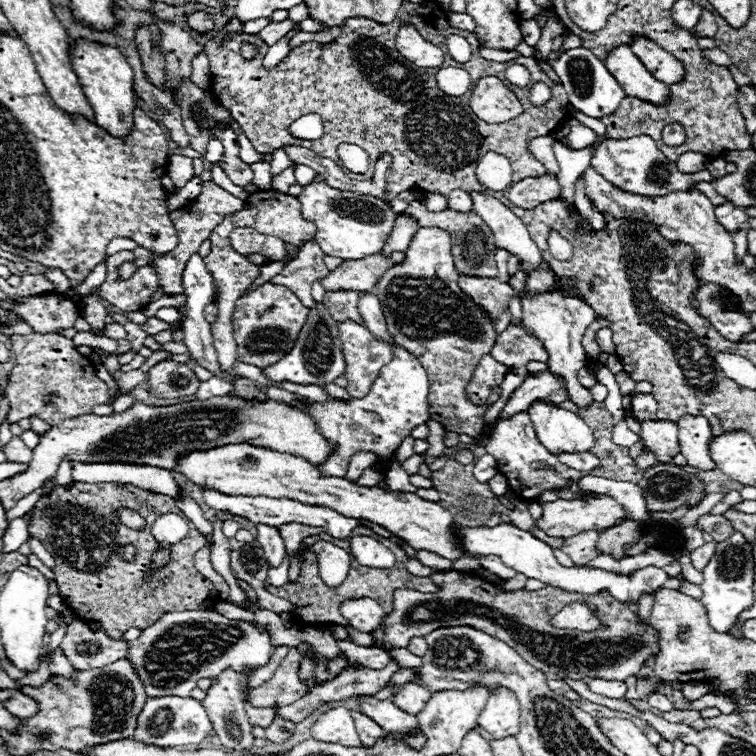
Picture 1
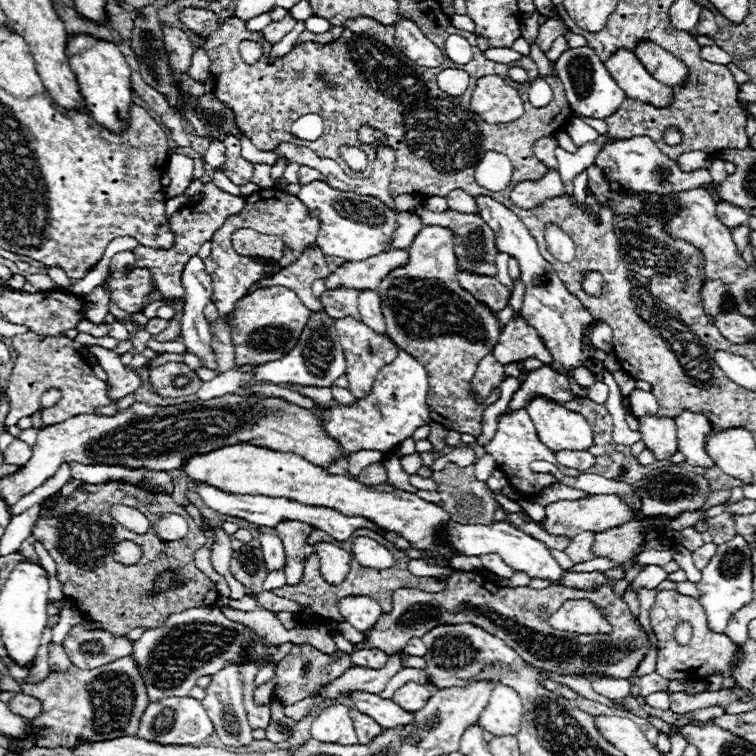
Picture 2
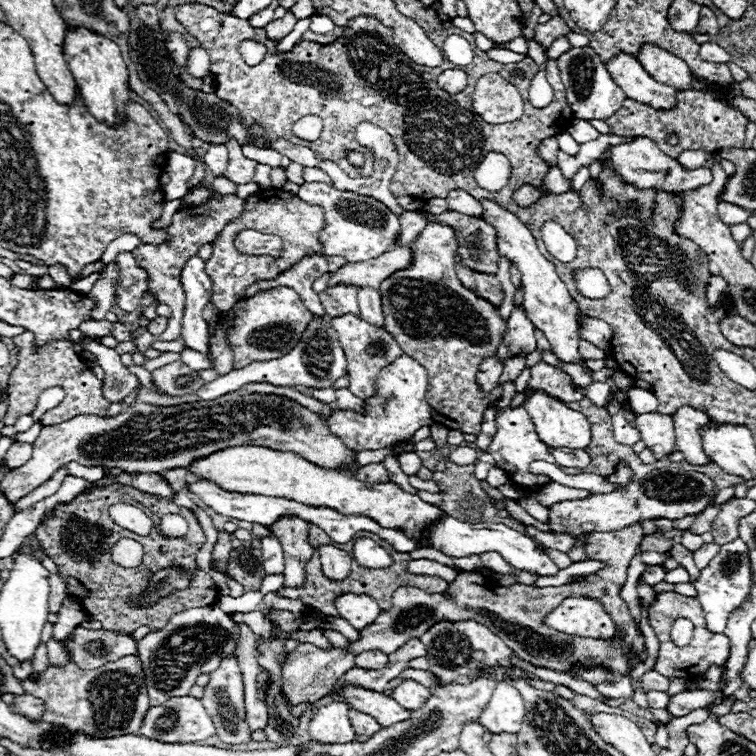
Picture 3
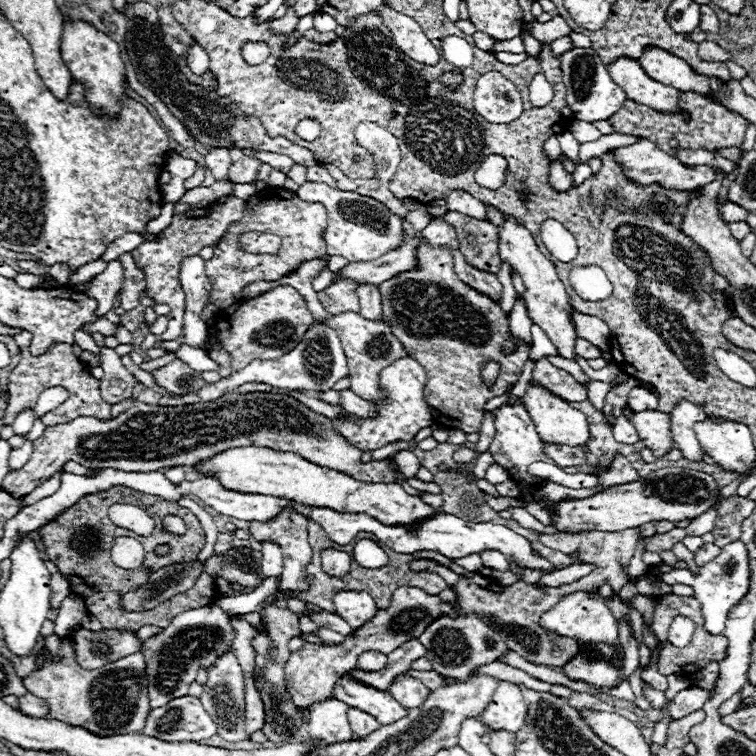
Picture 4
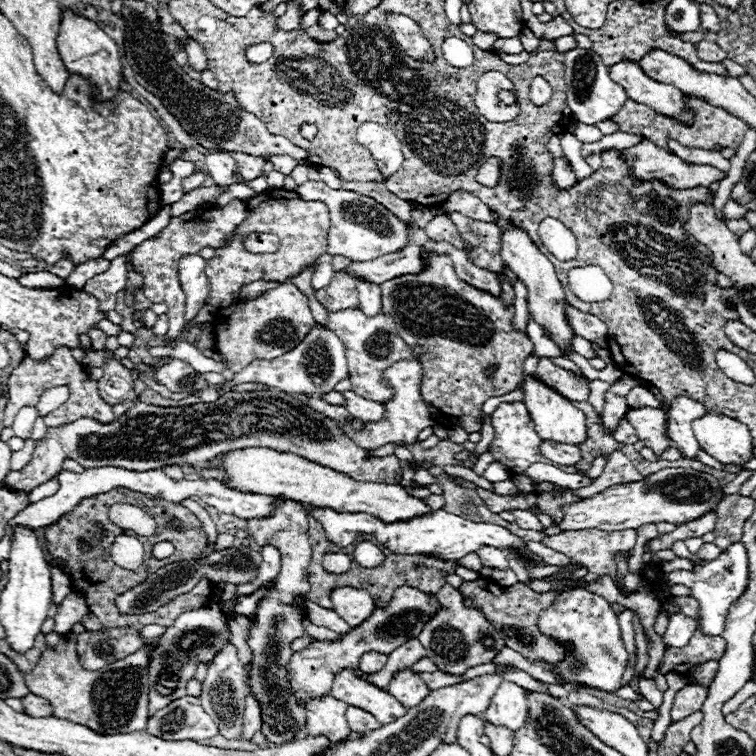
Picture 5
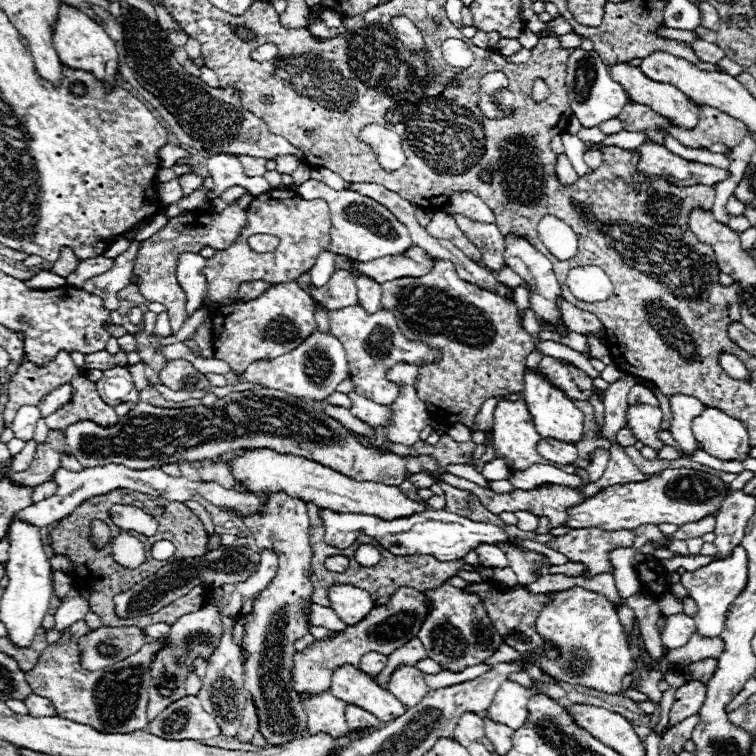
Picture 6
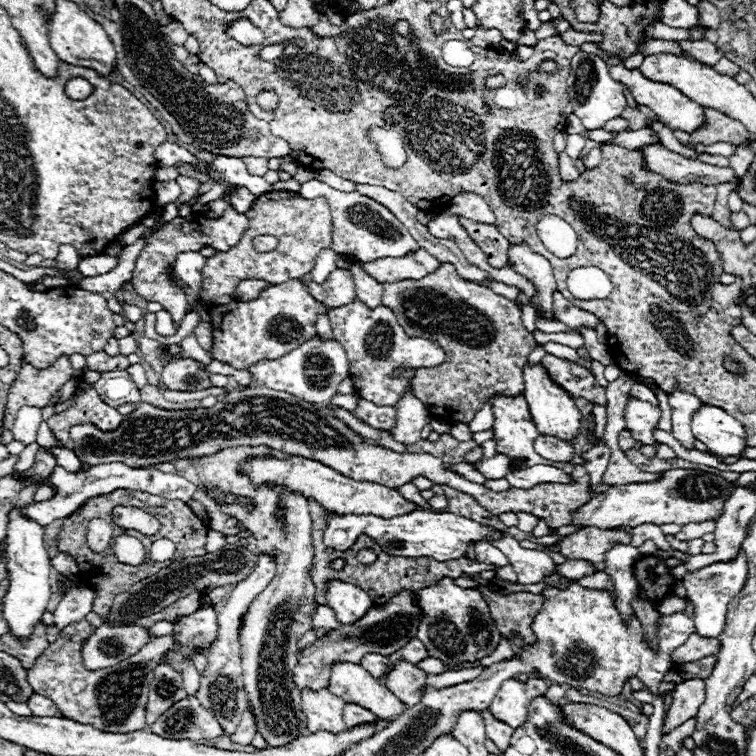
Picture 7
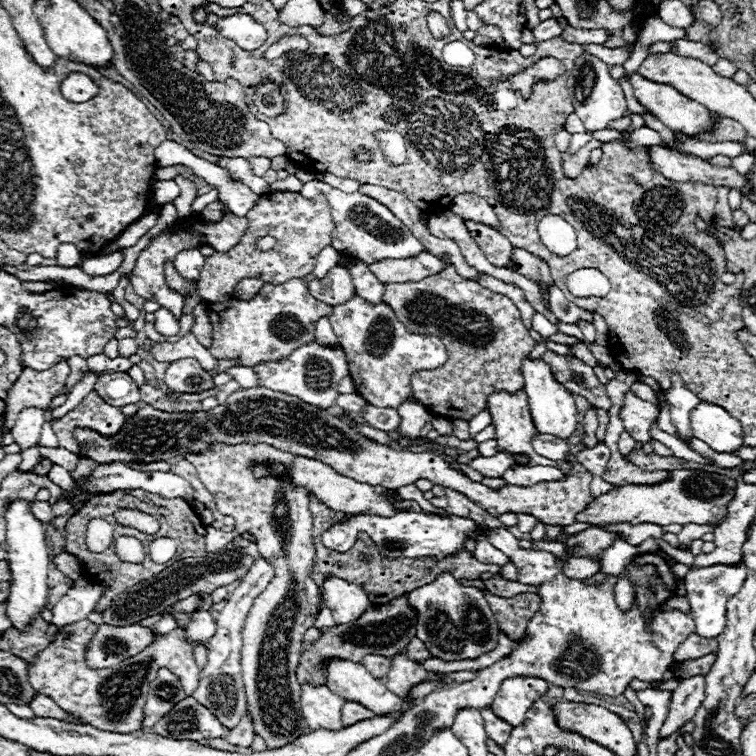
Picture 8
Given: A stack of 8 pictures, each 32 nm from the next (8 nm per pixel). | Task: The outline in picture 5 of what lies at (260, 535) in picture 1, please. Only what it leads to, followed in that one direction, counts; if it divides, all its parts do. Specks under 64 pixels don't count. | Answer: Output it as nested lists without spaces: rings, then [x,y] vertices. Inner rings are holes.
[[[264,546],[260,550],[262,554],[262,564],[260,564],[260,570],[258,570],[258,576],[254,578],[252,584],[242,584],[238,586],[238,590],[234,592],[234,596],[240,596],[240,594],[252,594],[254,590],[258,590],[264,582],[272,580],[278,576],[280,572],[280,552],[274,548],[274,546]]]

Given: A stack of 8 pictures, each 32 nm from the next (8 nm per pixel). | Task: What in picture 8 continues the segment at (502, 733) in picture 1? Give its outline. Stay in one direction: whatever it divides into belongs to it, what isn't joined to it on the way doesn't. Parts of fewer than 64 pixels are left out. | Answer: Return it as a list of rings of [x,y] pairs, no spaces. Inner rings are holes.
[[[506,678],[492,702],[492,712],[510,726],[520,726],[532,702],[546,694],[548,682],[542,678]]]

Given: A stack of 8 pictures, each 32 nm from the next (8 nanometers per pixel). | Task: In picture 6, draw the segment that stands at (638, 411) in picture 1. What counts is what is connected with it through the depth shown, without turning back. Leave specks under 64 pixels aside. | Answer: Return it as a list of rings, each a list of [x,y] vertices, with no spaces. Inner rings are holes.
[[[636,384],[630,394],[628,394],[628,402],[630,404],[650,404],[650,406],[658,406],[658,400],[656,396],[652,394],[650,388],[642,386],[642,384]]]

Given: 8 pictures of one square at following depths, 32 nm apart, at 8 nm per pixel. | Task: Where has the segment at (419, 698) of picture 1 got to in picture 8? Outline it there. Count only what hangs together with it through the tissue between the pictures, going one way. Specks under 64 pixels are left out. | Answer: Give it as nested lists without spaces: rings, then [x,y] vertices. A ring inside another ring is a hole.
[[[400,654],[400,656],[396,656],[392,660],[390,672],[388,672],[384,684],[398,698],[406,700],[410,696],[410,692],[412,692],[412,686],[418,686],[426,678],[428,678],[428,672],[418,662],[412,662],[412,660],[408,660],[408,656]]]

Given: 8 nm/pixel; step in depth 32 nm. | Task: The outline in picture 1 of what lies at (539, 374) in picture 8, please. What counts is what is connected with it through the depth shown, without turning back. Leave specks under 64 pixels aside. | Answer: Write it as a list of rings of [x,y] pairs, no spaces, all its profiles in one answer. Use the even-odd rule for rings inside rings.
[[[536,402],[528,410],[532,424],[536,426],[536,436],[546,450],[552,454],[578,454],[590,452],[594,446],[592,430],[574,412],[556,408],[554,404]]]

